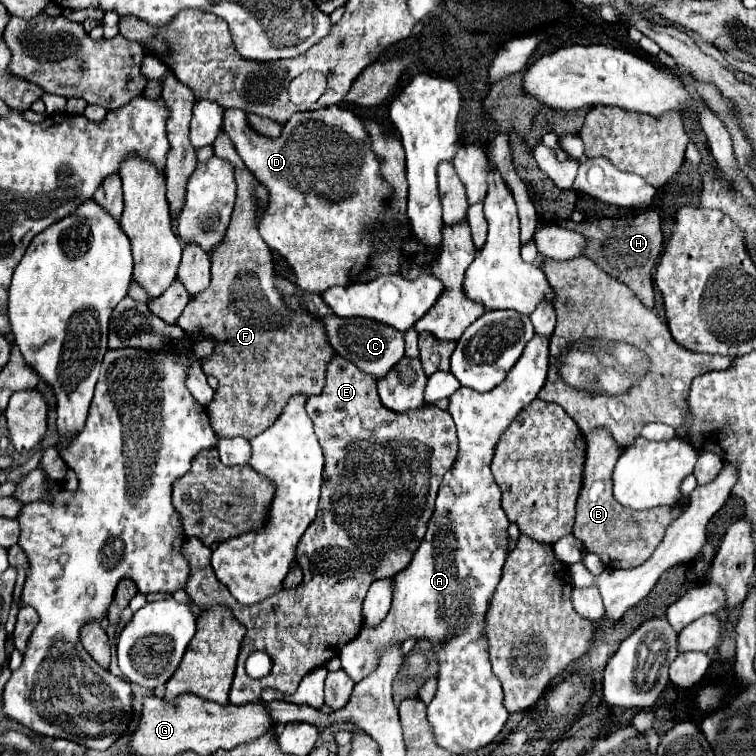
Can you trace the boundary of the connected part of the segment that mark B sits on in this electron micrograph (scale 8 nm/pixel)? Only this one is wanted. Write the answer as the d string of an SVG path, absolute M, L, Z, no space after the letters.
M594 428L586 434L586 462L584 462L584 482L576 504L576 524L574 536L584 544L584 548L604 562L608 570L614 568L634 568L646 562L664 538L666 526L680 514L678 508L650 508L650 510L630 510L618 504L612 496L612 466L616 466L622 456L622 446L610 438L606 428Z

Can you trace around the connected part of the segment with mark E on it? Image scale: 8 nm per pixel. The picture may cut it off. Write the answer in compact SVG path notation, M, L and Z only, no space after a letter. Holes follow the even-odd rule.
M334 356L334 360L330 362L328 366L328 372L326 372L326 386L324 386L324 392L320 396L312 396L308 402L306 402L306 412L308 416L312 418L314 422L314 432L318 436L318 442L322 446L322 452L324 452L324 458L326 458L326 464L324 464L324 482L322 482L322 498L320 498L320 508L318 508L318 516L316 520L308 526L308 530L304 532L304 536L300 538L298 542L298 548L296 548L296 562L298 566L302 568L304 572L304 580L292 588L292 590L280 590L278 594L274 594L274 598L266 598L262 600L260 604L254 604L254 606L242 606L240 602L236 602L236 598L226 590L226 586L222 586L222 582L218 582L212 566L210 566L210 556L212 556L212 550L206 548L198 538L186 538L184 546L182 546L182 554L184 558L188 560L190 564L190 576L188 576L188 582L186 582L186 594L190 598L194 598L196 606L200 608L212 608L212 606L226 606L230 608L230 612L234 614L234 618L244 624L246 628L246 636L242 640L242 648L240 648L240 656L238 656L238 668L236 668L236 676L234 676L234 684L232 684L232 690L230 690L230 702L232 704L246 704L246 702L258 702L260 700L260 694L262 690L268 690L268 688L274 688L286 696L294 694L300 680L312 672L314 668L318 666L324 666L326 662L330 662L332 658L336 658L342 650L342 646L346 646L348 642L352 642L356 636L358 636L358 630L362 630L362 602L366 598L366 592L370 588L370 584L374 580L380 580L380 578L392 578L396 576L400 570L404 570L408 564L410 564L410 558L412 554L416 552L416 548L420 546L424 534L426 534L426 528L428 528L428 522L430 522L430 516L432 516L432 510L434 510L434 500L436 500L436 494L438 494L438 486L444 478L444 474L450 470L450 466L454 464L456 460L456 454L458 454L458 438L456 438L456 428L454 428L454 422L450 418L450 414L446 410L440 410L438 406L422 406L418 410L410 410L406 414L398 414L394 410L388 410L382 406L380 398L378 398L378 390L376 390L376 380L370 378L368 374L364 374L362 370L358 370L352 362L348 362L346 358L342 356ZM356 440L370 440L370 444L352 444ZM252 652L266 652L272 656L274 660L274 668L272 672L262 678L262 680L254 680L250 678L246 672L244 672L244 662L246 658L252 654Z

